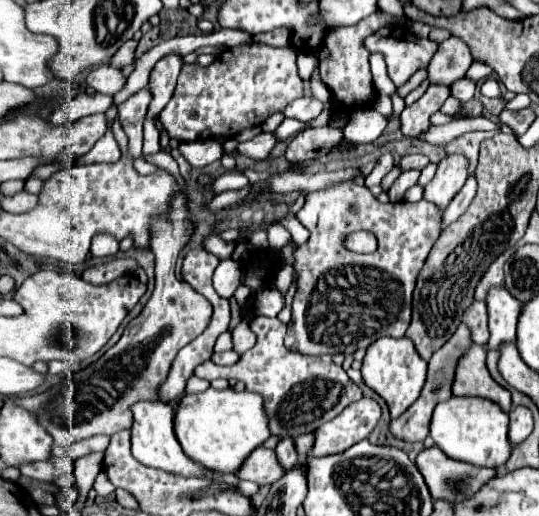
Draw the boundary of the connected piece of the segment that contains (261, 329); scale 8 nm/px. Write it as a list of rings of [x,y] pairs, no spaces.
[[[256,315],[250,323],[256,333],[256,345],[246,351],[232,367],[220,367],[214,361],[206,361],[196,367],[196,377],[212,379],[236,379],[244,381],[246,391],[262,395],[266,413],[270,419],[272,435],[298,437],[302,433],[316,431],[322,423],[334,419],[346,405],[362,399],[360,387],[346,375],[346,371],[332,361],[332,355],[302,355],[284,347],[286,325],[278,319]]]

